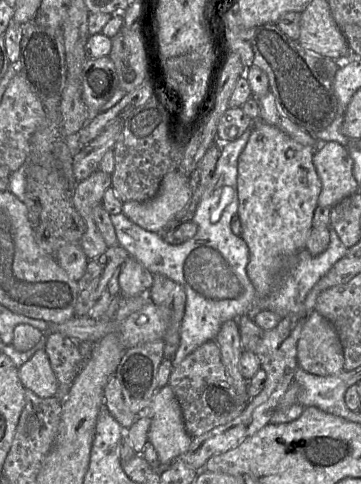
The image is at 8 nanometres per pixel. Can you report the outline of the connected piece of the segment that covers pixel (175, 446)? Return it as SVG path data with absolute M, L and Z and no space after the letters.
M169 384L154 394L148 416L151 420L148 440L157 453L159 465L168 466L188 451L192 441L185 429L180 404Z

